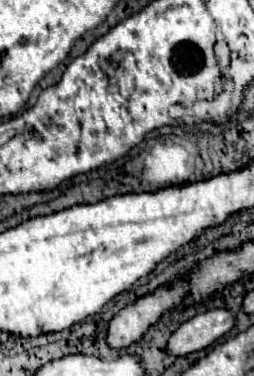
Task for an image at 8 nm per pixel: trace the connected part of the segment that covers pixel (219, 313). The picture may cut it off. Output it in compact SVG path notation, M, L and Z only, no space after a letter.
M211 308L205 310L179 326L177 332L169 338L167 352L175 356L185 356L197 350L211 346L223 334L235 326L237 318L229 308Z

